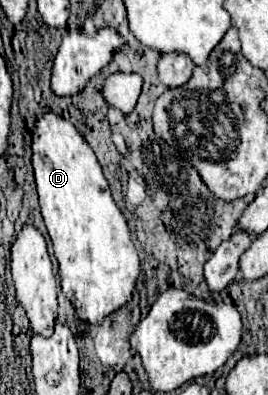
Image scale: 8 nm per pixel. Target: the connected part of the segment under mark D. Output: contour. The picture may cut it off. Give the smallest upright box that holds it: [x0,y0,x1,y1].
[31,111,139,323]

